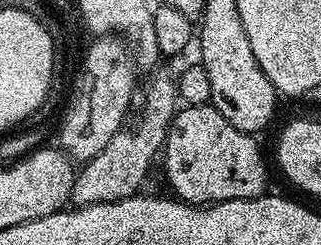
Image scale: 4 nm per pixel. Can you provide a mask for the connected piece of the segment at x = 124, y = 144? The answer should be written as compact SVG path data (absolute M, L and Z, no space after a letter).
M158 71L149 89L145 92L145 105L133 125L122 127L120 132L95 154L95 158L84 161L73 178L72 203L77 206L86 204L102 204L103 202L119 202L123 198L131 198L142 191L145 179L149 176L149 167L153 159L158 159L159 150L165 147L165 133L169 124L179 111L177 104L177 80L167 73Z

